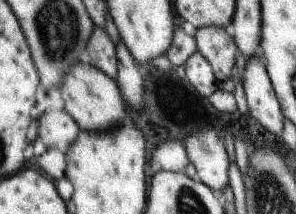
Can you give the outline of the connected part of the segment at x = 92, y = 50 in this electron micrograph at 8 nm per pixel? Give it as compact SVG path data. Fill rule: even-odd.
M94 26L89 44L86 46L89 52L91 63L103 70L109 76L117 79L117 54L115 54L115 44L111 36L103 30L103 27Z

